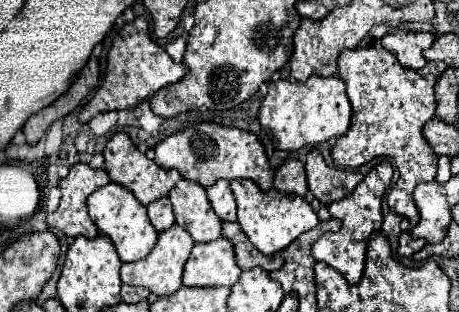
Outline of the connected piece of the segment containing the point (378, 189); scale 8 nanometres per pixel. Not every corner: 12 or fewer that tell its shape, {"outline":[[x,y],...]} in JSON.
{"outline":[[389,162],[373,168],[343,200],[329,204],[341,220],[323,234],[317,262],[357,284],[367,240],[381,230],[381,202],[391,184]]}

